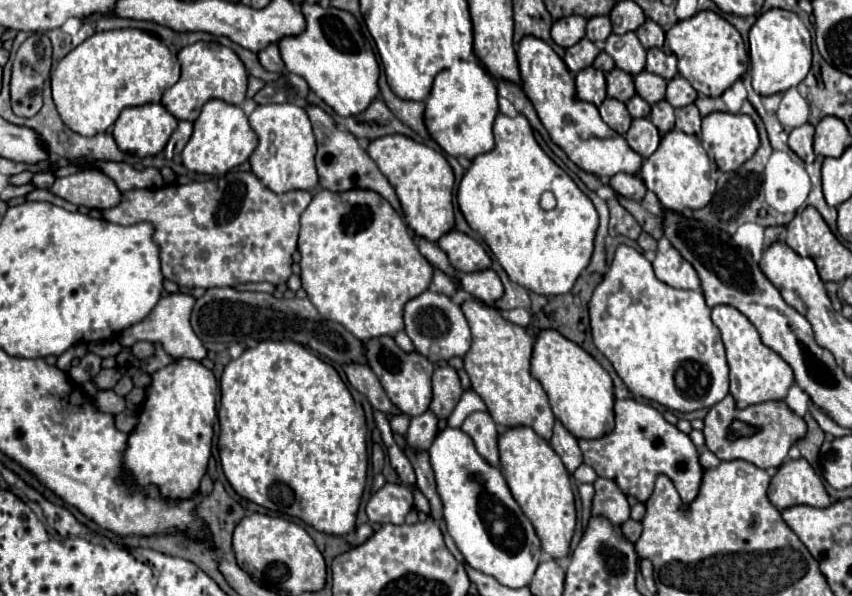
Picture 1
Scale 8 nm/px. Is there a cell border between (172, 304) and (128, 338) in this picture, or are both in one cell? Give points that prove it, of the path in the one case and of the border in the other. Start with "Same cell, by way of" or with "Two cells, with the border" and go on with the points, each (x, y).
Same cell, by way of (150, 324)

